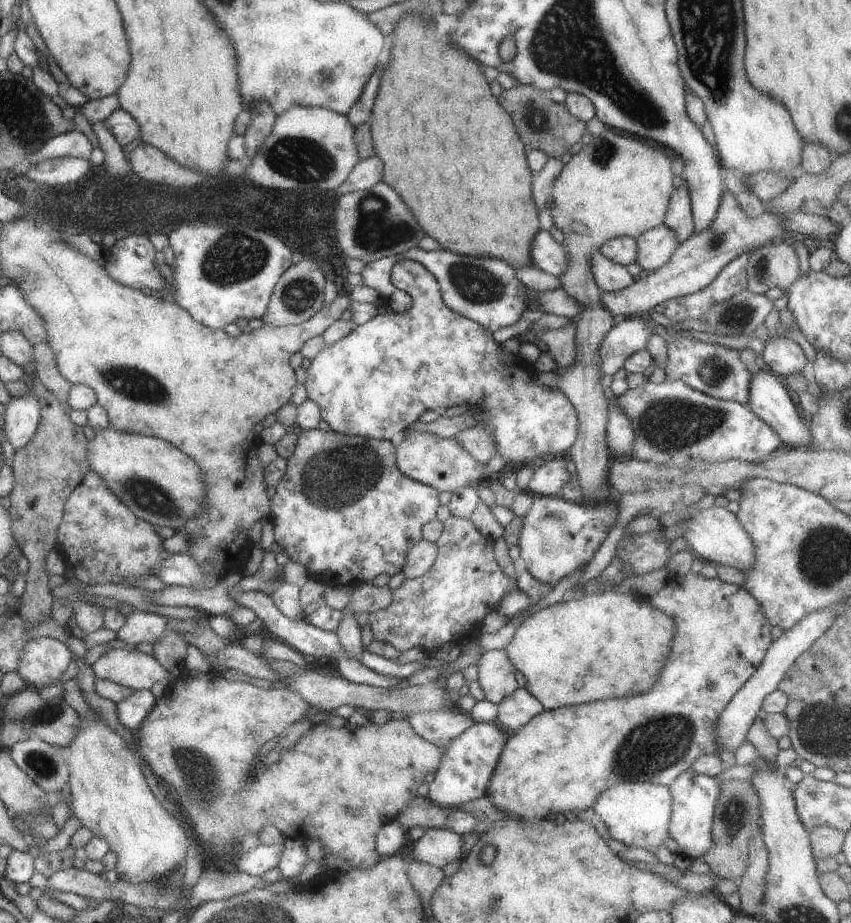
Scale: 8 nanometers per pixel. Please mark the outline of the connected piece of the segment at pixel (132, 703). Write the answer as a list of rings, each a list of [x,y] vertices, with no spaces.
[[[149,689],[132,690],[129,696],[114,703],[119,724],[134,733],[155,701]]]

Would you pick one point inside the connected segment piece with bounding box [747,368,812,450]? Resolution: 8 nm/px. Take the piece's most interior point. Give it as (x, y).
(767, 398)

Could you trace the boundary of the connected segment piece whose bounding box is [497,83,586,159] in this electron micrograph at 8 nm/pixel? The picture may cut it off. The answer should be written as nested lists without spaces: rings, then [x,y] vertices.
[[[521,83],[497,96],[499,106],[511,116],[513,126],[526,149],[539,149],[548,158],[559,158],[565,151],[571,151],[578,146],[578,141],[585,132],[585,123],[573,118],[564,107],[564,103],[556,103],[547,98],[540,90],[530,84]]]

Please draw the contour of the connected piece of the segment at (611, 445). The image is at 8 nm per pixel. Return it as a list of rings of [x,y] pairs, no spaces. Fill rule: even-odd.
[[[618,393],[606,401],[606,445],[608,446],[609,455],[613,453],[615,455],[631,455],[634,441],[633,429],[631,428],[629,419],[618,408],[618,403],[616,402],[617,397]]]

